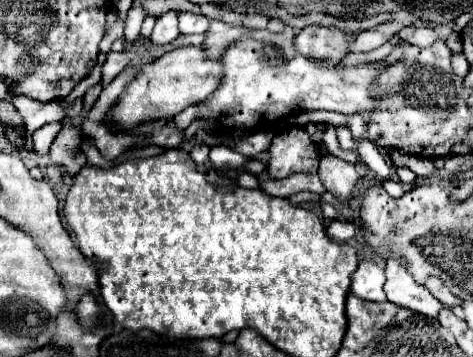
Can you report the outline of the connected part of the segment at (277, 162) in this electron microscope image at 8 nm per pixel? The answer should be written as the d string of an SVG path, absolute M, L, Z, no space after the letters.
M302 127L276 133L268 151L268 175L284 179L294 173L312 173L318 169L320 153Z

